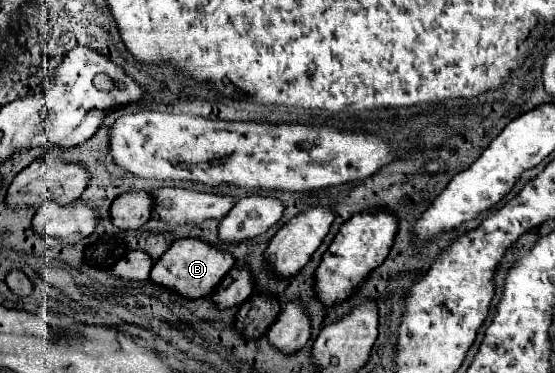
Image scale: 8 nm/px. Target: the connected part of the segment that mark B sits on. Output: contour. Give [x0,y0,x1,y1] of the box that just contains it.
[149,237,235,299]

